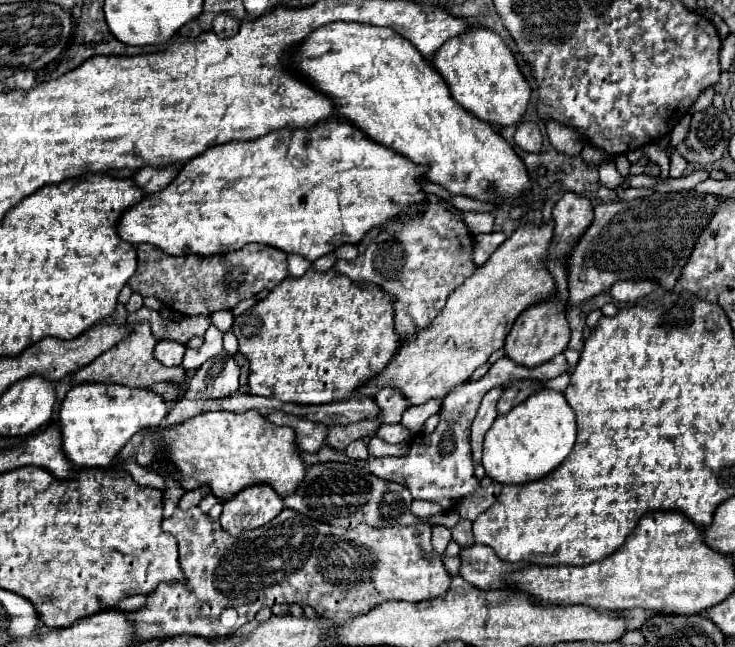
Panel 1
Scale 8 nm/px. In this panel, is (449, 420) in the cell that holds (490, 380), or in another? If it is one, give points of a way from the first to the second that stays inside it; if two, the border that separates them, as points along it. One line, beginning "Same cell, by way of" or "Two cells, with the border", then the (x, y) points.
Same cell, by way of (458, 402)

